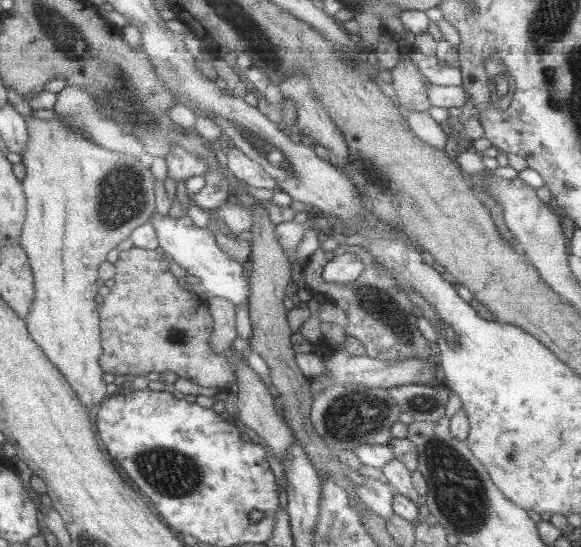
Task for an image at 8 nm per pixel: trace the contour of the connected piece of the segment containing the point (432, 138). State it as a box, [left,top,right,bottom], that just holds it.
[404,111,447,151]

